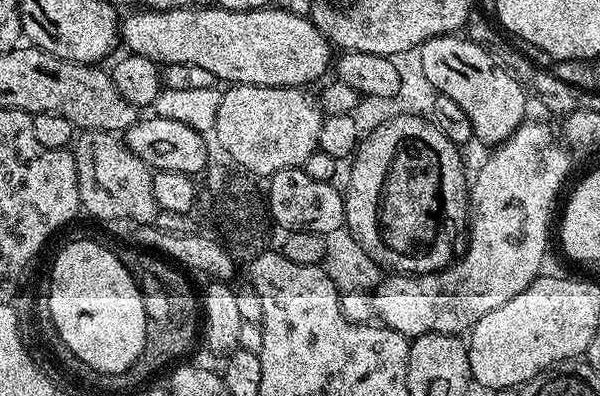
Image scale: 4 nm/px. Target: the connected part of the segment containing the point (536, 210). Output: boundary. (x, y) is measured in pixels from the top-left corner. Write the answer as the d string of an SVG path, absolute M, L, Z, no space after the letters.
M525 122L505 143L498 145L492 151L495 153L480 166L479 173L476 176L474 173L469 184L469 235L463 257L461 252L458 259L441 272L388 275L374 289L374 311L386 327L408 338L430 332L450 336L470 333L489 310L505 306L509 298L521 294L539 275L541 260L549 252L547 231L551 228L551 211L567 180L571 160L567 157L568 149L555 141L555 132L549 125L531 123Z

